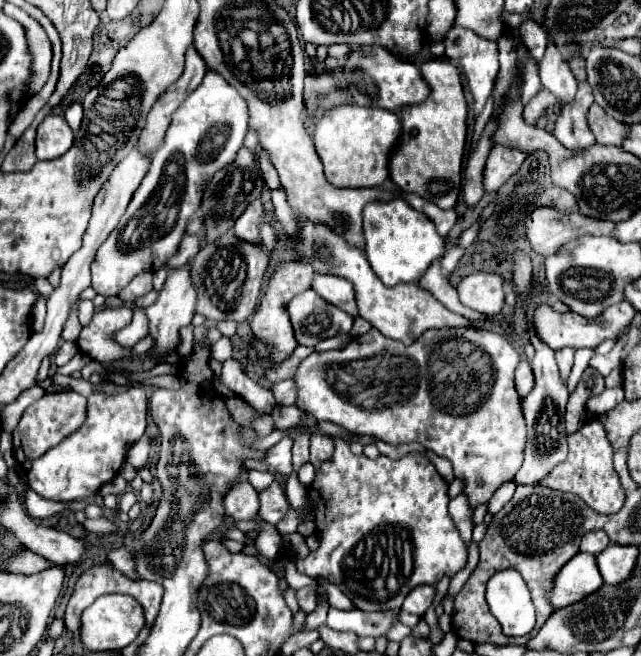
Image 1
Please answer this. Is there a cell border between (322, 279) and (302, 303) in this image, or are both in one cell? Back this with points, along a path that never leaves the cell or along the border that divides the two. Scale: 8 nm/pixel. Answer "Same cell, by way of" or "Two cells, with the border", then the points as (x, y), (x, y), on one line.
Two cells, with the border (311, 288), (327, 302), (354, 317)

